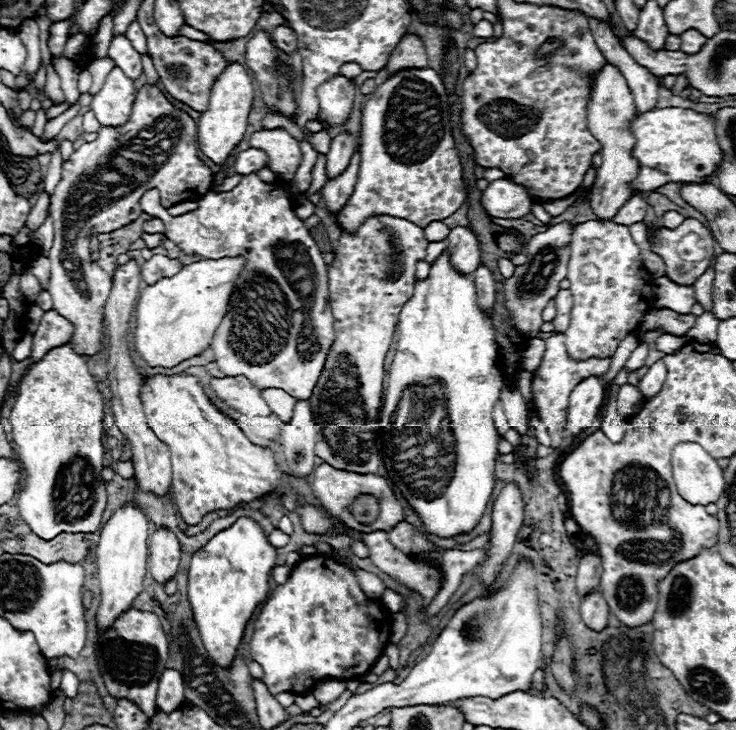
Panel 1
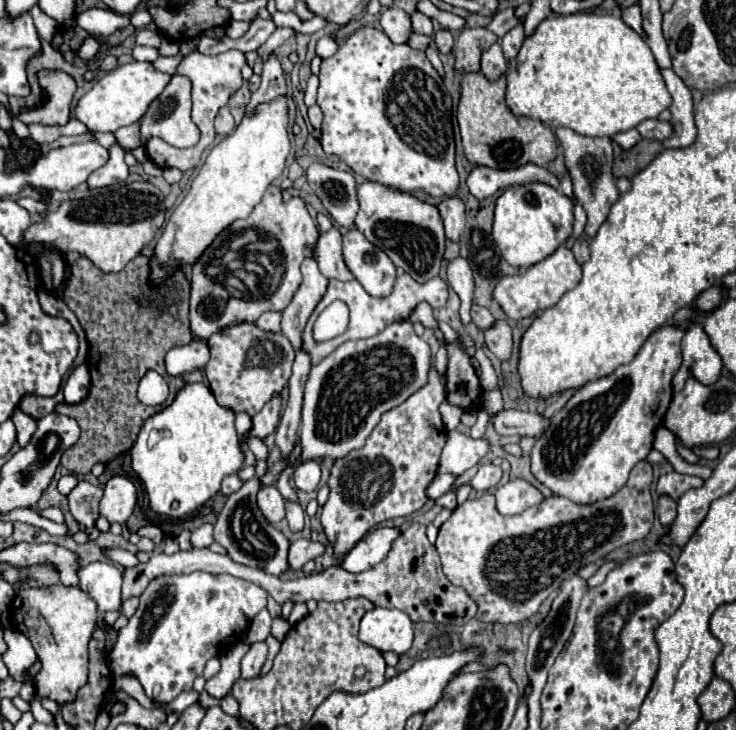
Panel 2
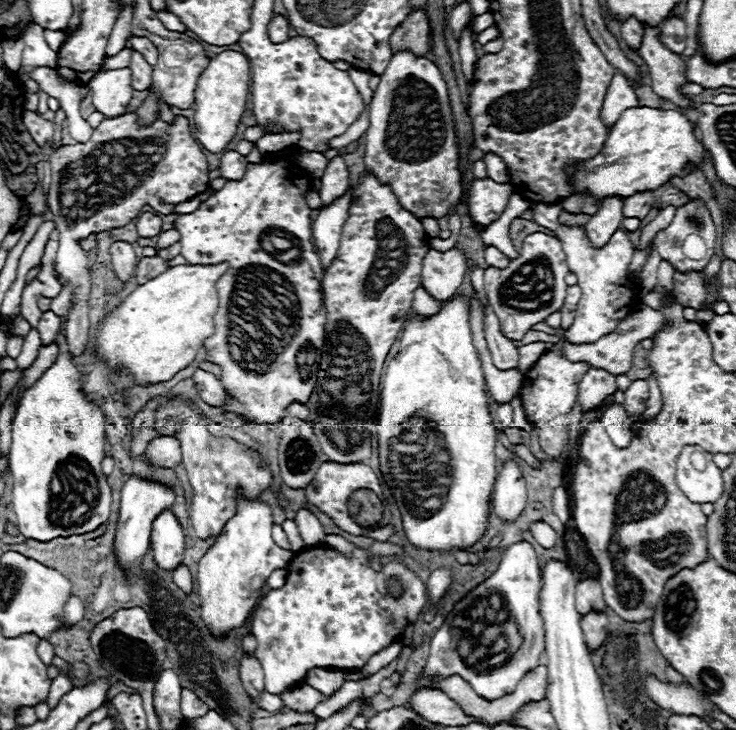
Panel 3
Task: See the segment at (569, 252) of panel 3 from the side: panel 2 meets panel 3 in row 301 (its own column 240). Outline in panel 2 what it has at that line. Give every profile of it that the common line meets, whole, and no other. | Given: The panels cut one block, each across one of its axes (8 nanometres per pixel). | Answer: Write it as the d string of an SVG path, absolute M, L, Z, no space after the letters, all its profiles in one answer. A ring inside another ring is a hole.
M192 572L158 576L140 594L138 610L118 632L118 642L108 656L108 668L112 674L134 674L154 704L170 704L178 694L192 690L192 682L202 676L202 670L210 658L222 656L240 642L238 638L242 638L252 618L266 608L266 598L266 590L230 574Z

